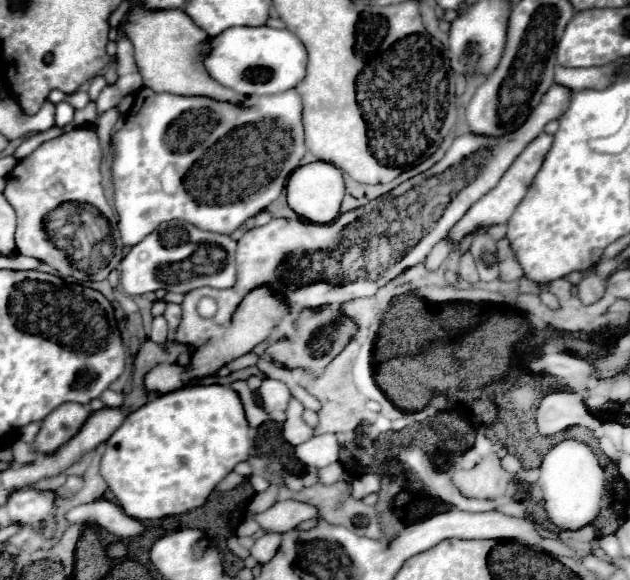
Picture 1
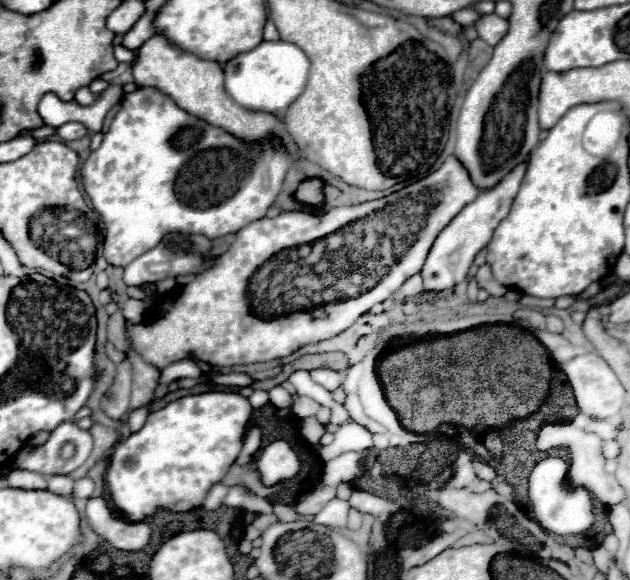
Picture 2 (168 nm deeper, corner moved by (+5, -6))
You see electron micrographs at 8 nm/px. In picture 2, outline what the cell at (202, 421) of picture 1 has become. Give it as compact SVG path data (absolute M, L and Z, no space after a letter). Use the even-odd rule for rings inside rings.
M209 391L201 395L187 395L177 401L167 403L163 409L151 411L145 425L131 433L127 439L119 441L113 447L113 455L105 473L105 483L109 487L115 507L123 513L123 519L137 523L155 515L159 509L167 511L191 511L203 505L209 489L219 483L229 467L235 463L241 445L243 433L249 423L253 407L239 393Z

